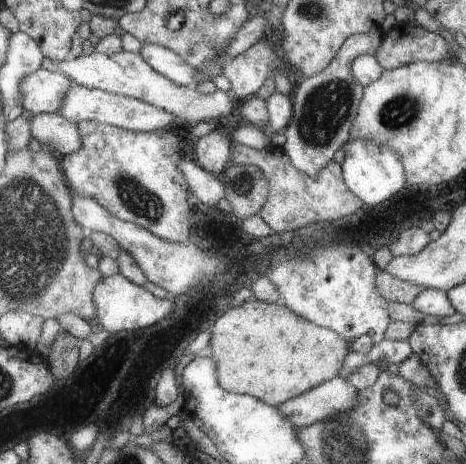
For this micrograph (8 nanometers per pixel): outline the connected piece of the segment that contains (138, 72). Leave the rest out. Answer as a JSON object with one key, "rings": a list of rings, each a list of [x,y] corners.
{"rings":[[[122,50],[118,53],[103,54],[93,51],[89,55],[81,54],[77,58],[70,58],[57,63],[57,72],[67,75],[75,84],[142,100],[175,115],[183,124],[189,126],[193,126],[201,120],[225,118],[229,114],[237,116],[239,101],[236,98],[231,98],[227,91],[216,88],[212,93],[203,94],[195,88],[179,86],[155,72],[140,53]]]}

